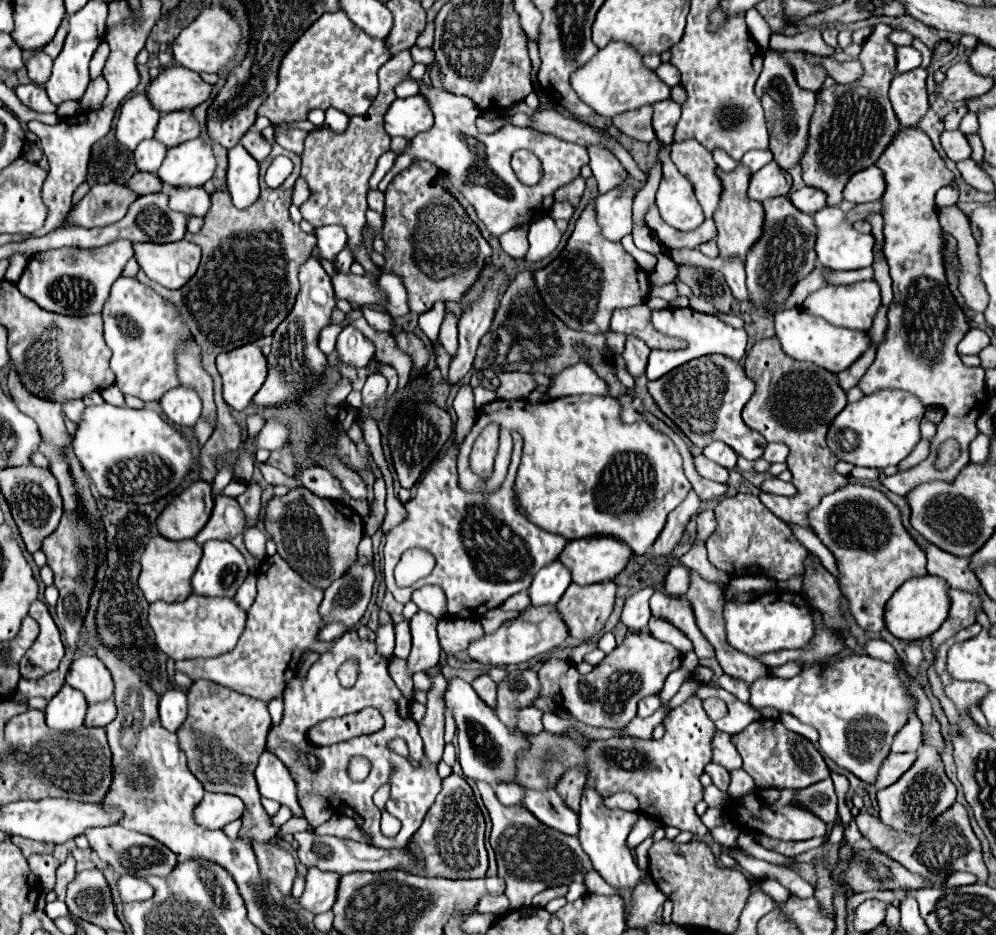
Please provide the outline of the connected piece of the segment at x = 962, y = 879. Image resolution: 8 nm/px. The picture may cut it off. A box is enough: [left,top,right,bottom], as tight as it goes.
[944,872,978,886]

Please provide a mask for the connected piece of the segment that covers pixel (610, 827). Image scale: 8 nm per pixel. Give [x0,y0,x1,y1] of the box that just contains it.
[578,788,646,900]

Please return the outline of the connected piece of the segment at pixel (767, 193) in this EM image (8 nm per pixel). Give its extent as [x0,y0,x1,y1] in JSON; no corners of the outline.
[748,160,792,202]

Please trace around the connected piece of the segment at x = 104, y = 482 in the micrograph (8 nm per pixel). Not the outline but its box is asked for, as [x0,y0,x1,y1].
[74,404,194,504]

